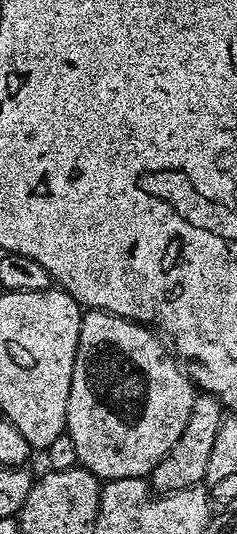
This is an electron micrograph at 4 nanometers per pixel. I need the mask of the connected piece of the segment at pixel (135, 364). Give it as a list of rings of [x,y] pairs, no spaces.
[[[89,310],[82,315],[81,329],[79,330],[79,346],[75,354],[75,370],[71,378],[71,394],[67,402],[65,427],[71,442],[75,442],[75,454],[77,455],[78,465],[86,468],[91,474],[95,474],[97,479],[102,482],[118,480],[119,478],[148,477],[149,473],[153,471],[153,467],[165,457],[167,450],[171,450],[171,446],[175,446],[175,442],[179,442],[179,434],[183,434],[183,426],[187,426],[187,418],[191,418],[191,410],[198,397],[195,385],[192,379],[186,376],[184,367],[167,351],[162,337],[160,335],[157,337],[153,332],[156,331],[144,323],[124,320],[122,316],[112,316],[110,312]]]

